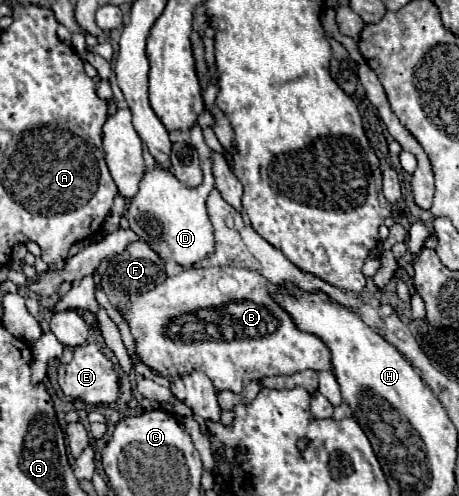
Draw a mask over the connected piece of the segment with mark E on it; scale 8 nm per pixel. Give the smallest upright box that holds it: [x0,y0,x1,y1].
[58,342,118,404]

